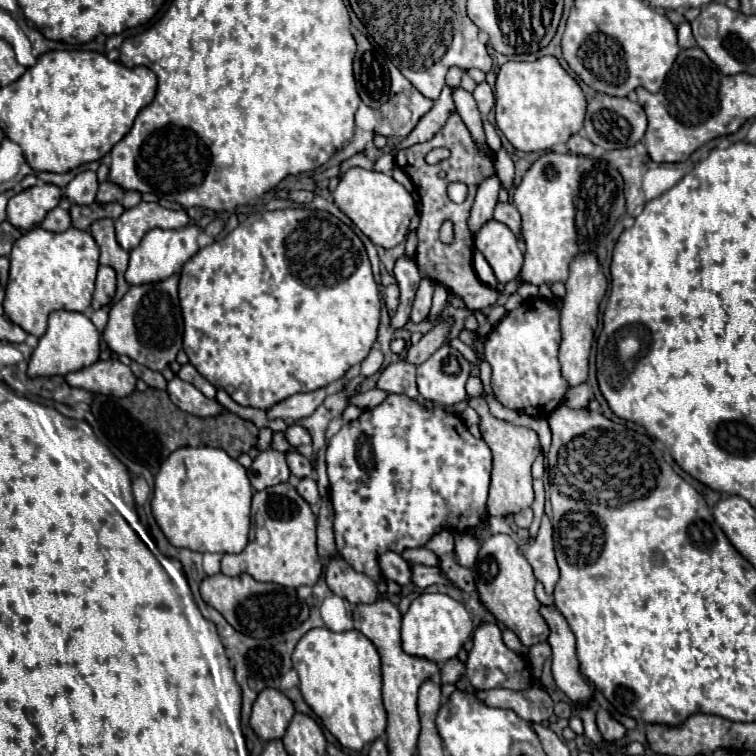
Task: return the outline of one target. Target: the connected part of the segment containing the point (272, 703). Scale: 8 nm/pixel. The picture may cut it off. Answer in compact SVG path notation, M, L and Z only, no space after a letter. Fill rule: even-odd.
M264 688L252 706L250 726L264 742L278 740L284 736L294 714L292 702L280 690Z

